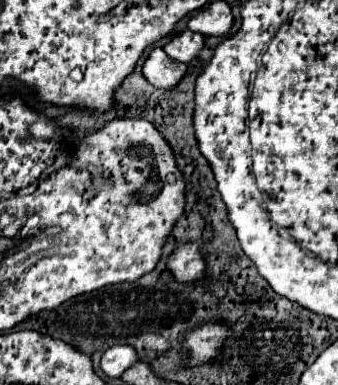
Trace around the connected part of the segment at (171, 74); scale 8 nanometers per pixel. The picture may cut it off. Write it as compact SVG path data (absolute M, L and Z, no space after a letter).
M155 46L149 52L149 58L143 62L143 76L147 78L149 84L157 86L157 88L165 88L171 90L173 86L177 86L177 82L185 76L187 66L183 62L175 62L171 60L163 48Z

